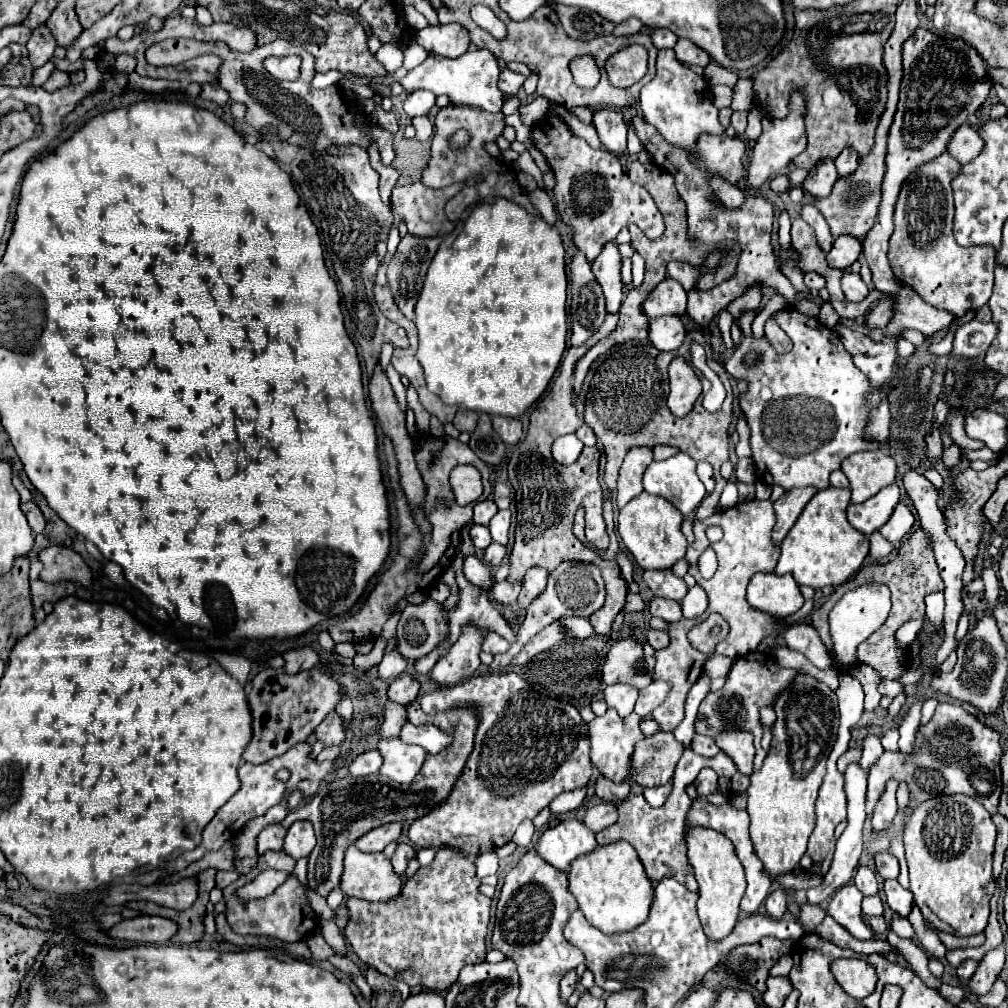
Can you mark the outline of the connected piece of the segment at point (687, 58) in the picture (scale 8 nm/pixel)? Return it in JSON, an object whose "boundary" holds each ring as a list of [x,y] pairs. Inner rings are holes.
{"boundary":[[[680,38],[674,46],[674,52],[676,52],[676,58],[684,64],[696,64],[696,66],[708,66],[710,64],[710,56],[708,52],[704,52],[702,48],[698,48],[696,44],[692,44],[690,40],[686,38]]]}

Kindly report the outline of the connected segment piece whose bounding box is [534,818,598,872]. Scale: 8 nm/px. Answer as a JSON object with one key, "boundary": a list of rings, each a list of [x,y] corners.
{"boundary":[[[564,820],[554,828],[548,828],[536,842],[536,852],[554,868],[568,872],[570,862],[596,848],[594,832],[590,832],[580,820]]]}

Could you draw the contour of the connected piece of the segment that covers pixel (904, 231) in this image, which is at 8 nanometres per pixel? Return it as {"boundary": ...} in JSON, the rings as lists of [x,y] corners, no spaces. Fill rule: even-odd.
{"boundary":[[[944,152],[908,176],[896,200],[894,232],[888,244],[888,262],[896,280],[914,288],[930,306],[954,316],[964,316],[966,310],[976,310],[990,300],[996,264],[990,246],[962,248],[952,236],[954,200],[950,182],[958,176],[960,166],[958,160]]]}

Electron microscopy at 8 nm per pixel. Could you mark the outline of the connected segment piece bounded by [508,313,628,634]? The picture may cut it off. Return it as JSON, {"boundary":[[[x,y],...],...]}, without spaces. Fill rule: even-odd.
{"boundary":[[[607,314],[602,326],[594,332],[594,336],[584,344],[584,346],[580,346],[580,348],[568,348],[566,350],[566,354],[564,354],[564,358],[562,358],[562,362],[560,362],[560,370],[558,370],[558,376],[554,378],[554,382],[552,382],[552,386],[550,386],[550,390],[548,390],[548,394],[544,396],[544,398],[540,398],[538,400],[538,404],[536,404],[536,408],[532,410],[532,414],[530,414],[530,428],[528,428],[528,434],[526,434],[526,438],[524,438],[524,442],[518,442],[512,450],[510,450],[510,458],[508,458],[508,480],[510,480],[510,484],[514,486],[514,490],[516,490],[516,538],[514,538],[514,546],[512,546],[512,554],[510,554],[510,574],[508,574],[508,578],[512,580],[512,582],[518,582],[518,584],[522,584],[524,582],[524,574],[526,574],[526,570],[528,568],[534,568],[534,566],[542,566],[542,568],[546,568],[548,572],[552,572],[558,564],[562,564],[562,560],[572,560],[572,562],[586,562],[586,564],[596,564],[600,570],[602,570],[602,578],[604,578],[604,584],[606,584],[606,602],[604,602],[604,606],[598,610],[598,612],[594,612],[592,616],[590,616],[590,624],[592,624],[592,628],[594,628],[594,634],[610,634],[610,630],[612,630],[612,622],[614,622],[614,618],[616,618],[616,614],[618,612],[622,612],[622,606],[624,606],[624,600],[626,600],[626,594],[628,594],[628,584],[626,584],[626,580],[622,578],[622,572],[620,572],[620,568],[618,568],[618,564],[614,564],[614,562],[606,562],[606,560],[602,560],[600,558],[600,554],[594,550],[594,548],[599,550],[606,550],[609,546],[609,536],[606,532],[606,525],[602,516],[602,488],[600,488],[600,482],[598,482],[598,460],[600,460],[600,450],[594,446],[594,448],[586,448],[584,446],[584,450],[582,450],[582,454],[578,456],[578,460],[574,462],[574,464],[570,464],[570,466],[564,466],[564,464],[558,464],[554,458],[552,458],[552,444],[554,444],[554,440],[558,438],[558,436],[564,436],[564,434],[574,434],[584,422],[578,418],[578,414],[576,414],[576,408],[574,408],[574,402],[572,402],[572,384],[574,384],[574,378],[572,378],[572,374],[574,374],[574,364],[576,364],[576,360],[578,358],[582,358],[586,352],[588,352],[588,348],[592,348],[592,344],[596,344],[598,340],[602,340],[602,338],[606,337],[611,331],[616,328],[619,316],[616,314]],[[578,508],[584,508],[585,510],[585,536],[586,541],[593,546],[594,548],[590,548],[590,546],[584,546],[582,542],[578,542],[576,538],[574,538],[574,534],[572,534],[572,522],[574,522],[574,514],[576,514],[576,510]]]}

